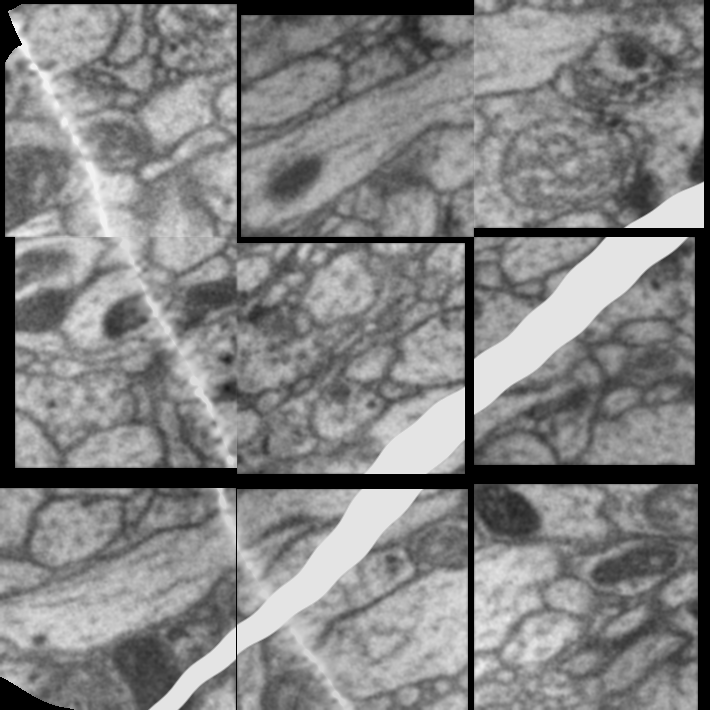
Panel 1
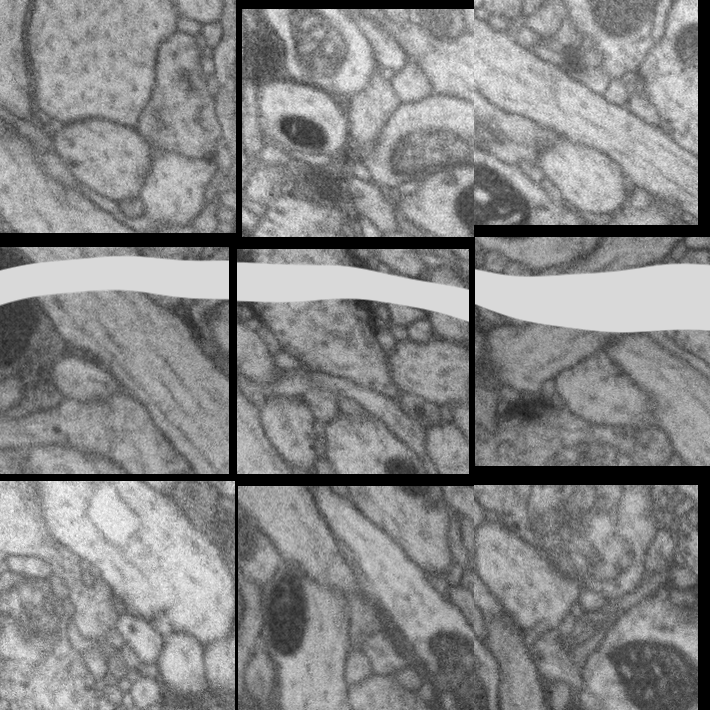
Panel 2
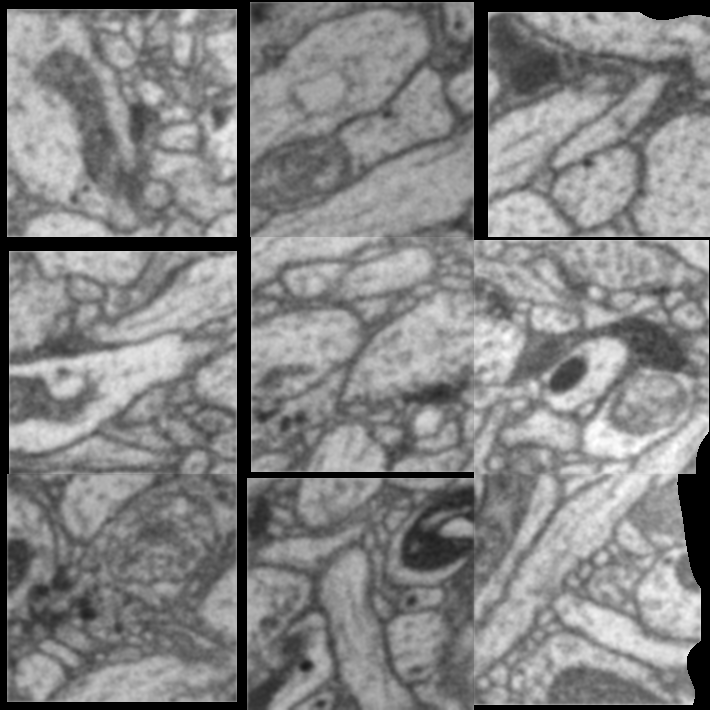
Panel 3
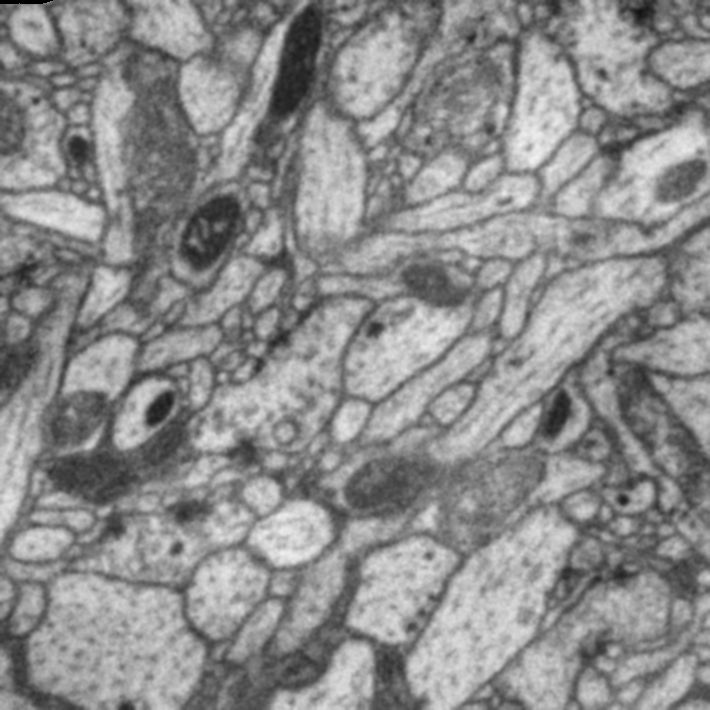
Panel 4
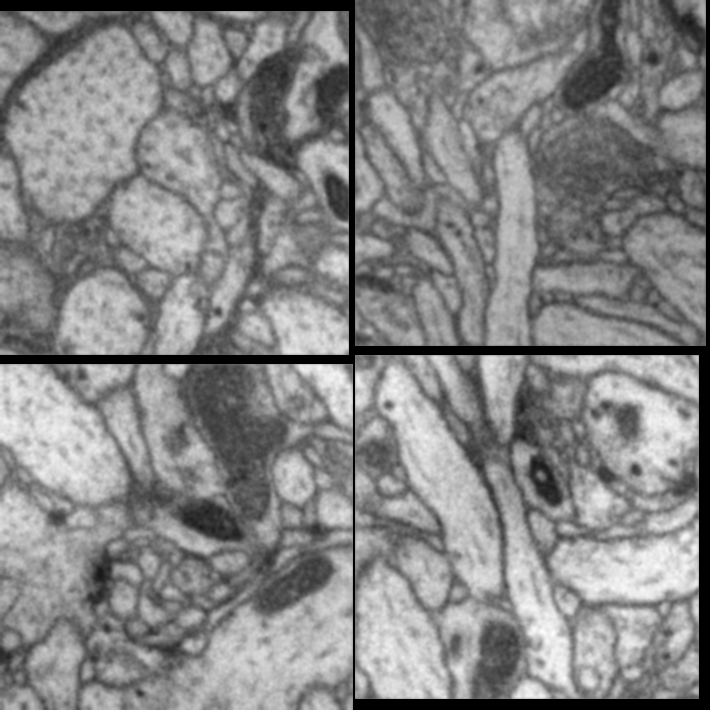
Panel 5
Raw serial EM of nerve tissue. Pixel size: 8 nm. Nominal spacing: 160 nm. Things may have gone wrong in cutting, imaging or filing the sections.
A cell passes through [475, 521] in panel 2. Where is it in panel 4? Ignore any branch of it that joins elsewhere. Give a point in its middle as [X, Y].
[485, 169]

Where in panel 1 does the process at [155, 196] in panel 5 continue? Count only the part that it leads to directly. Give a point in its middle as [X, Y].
[64, 530]

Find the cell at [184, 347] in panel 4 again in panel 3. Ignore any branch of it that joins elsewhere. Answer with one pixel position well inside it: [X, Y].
[559, 433]

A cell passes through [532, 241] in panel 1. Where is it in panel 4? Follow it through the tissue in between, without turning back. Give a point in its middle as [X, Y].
[545, 109]

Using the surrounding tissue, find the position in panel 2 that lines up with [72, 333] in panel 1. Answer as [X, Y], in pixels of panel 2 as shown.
[253, 87]

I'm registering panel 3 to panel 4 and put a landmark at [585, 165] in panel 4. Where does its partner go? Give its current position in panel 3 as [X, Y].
[78, 454]

